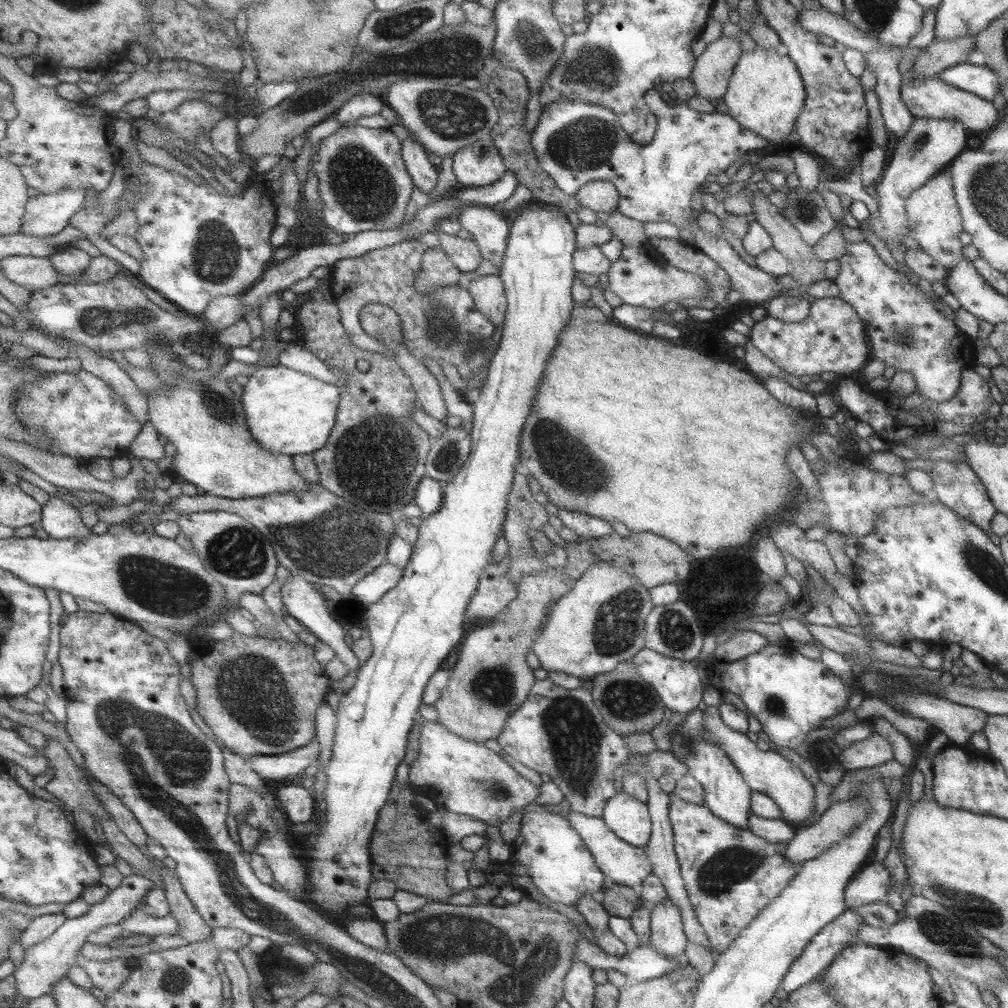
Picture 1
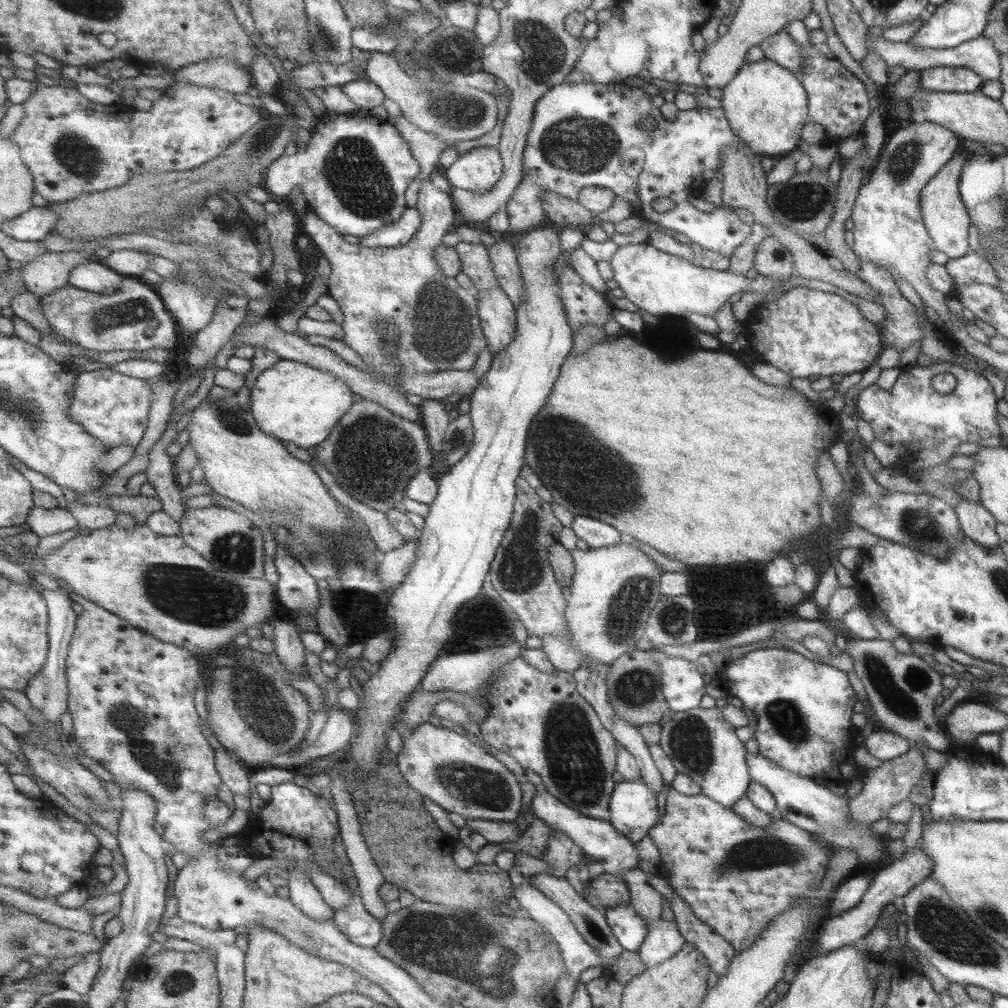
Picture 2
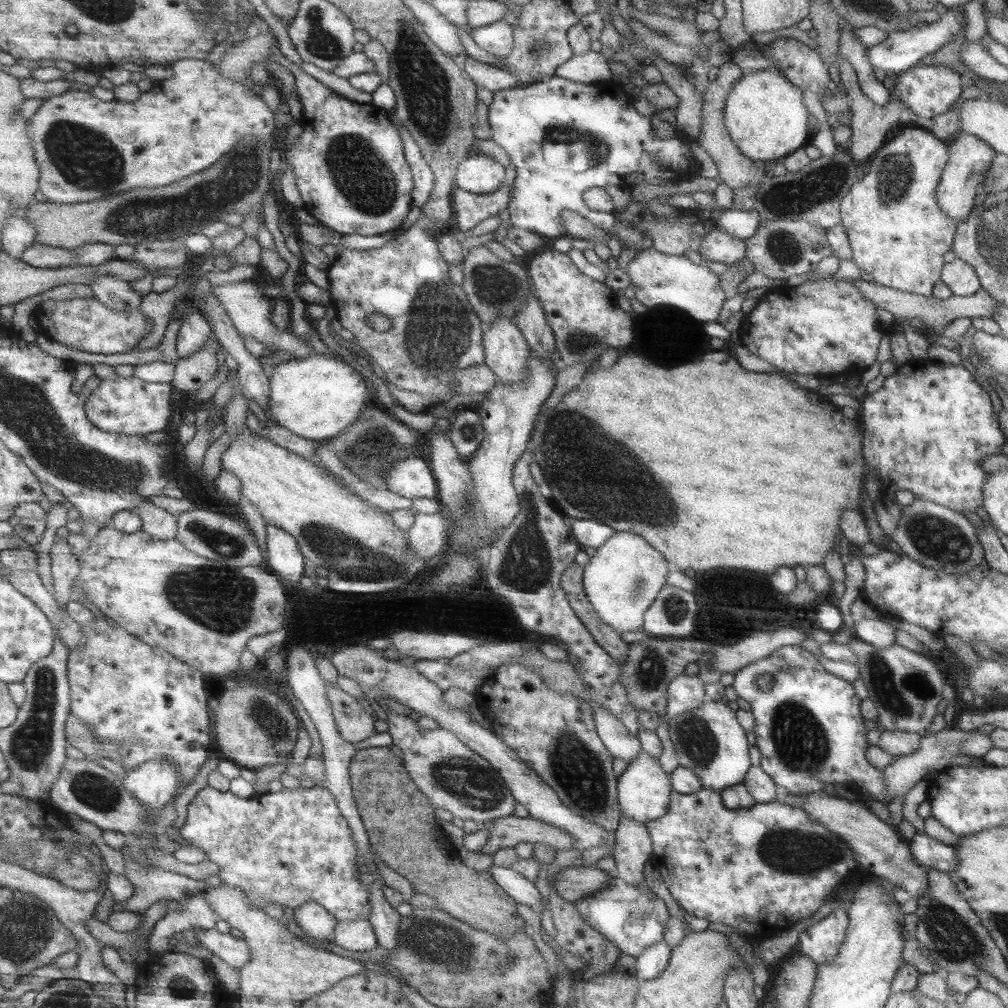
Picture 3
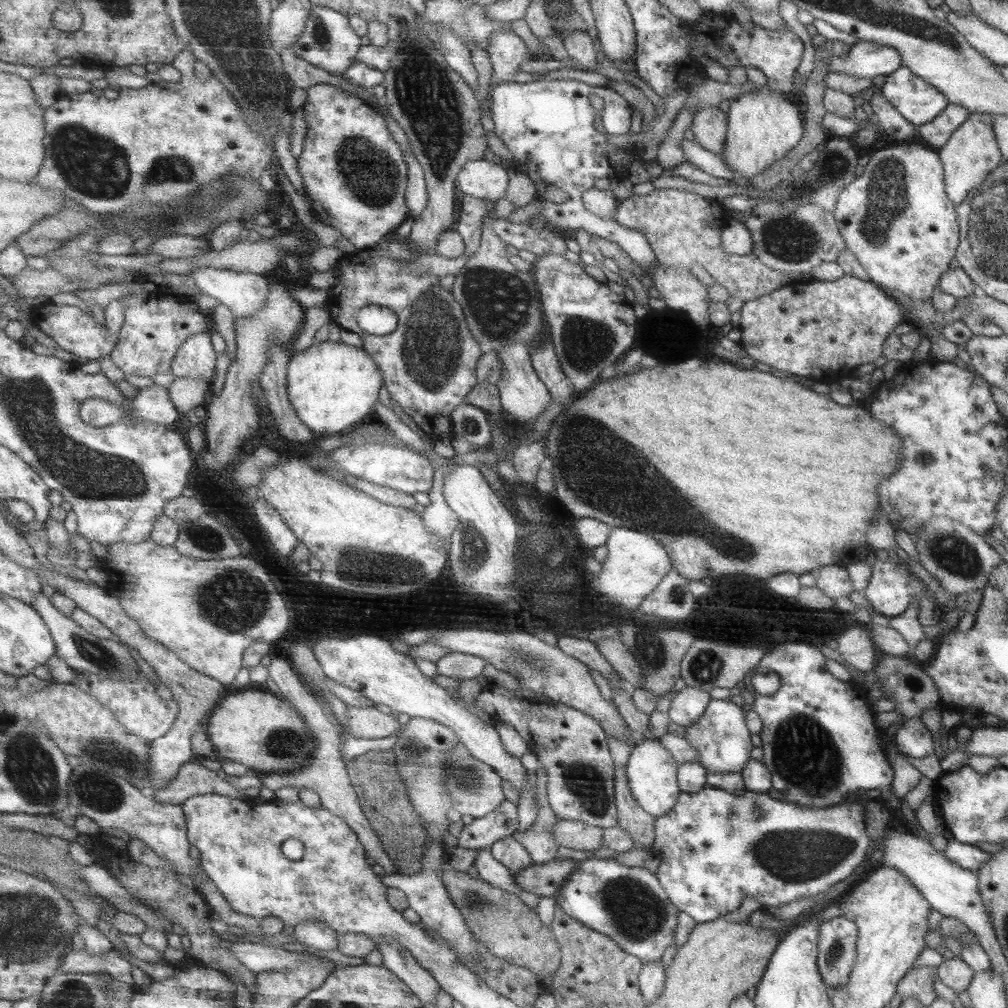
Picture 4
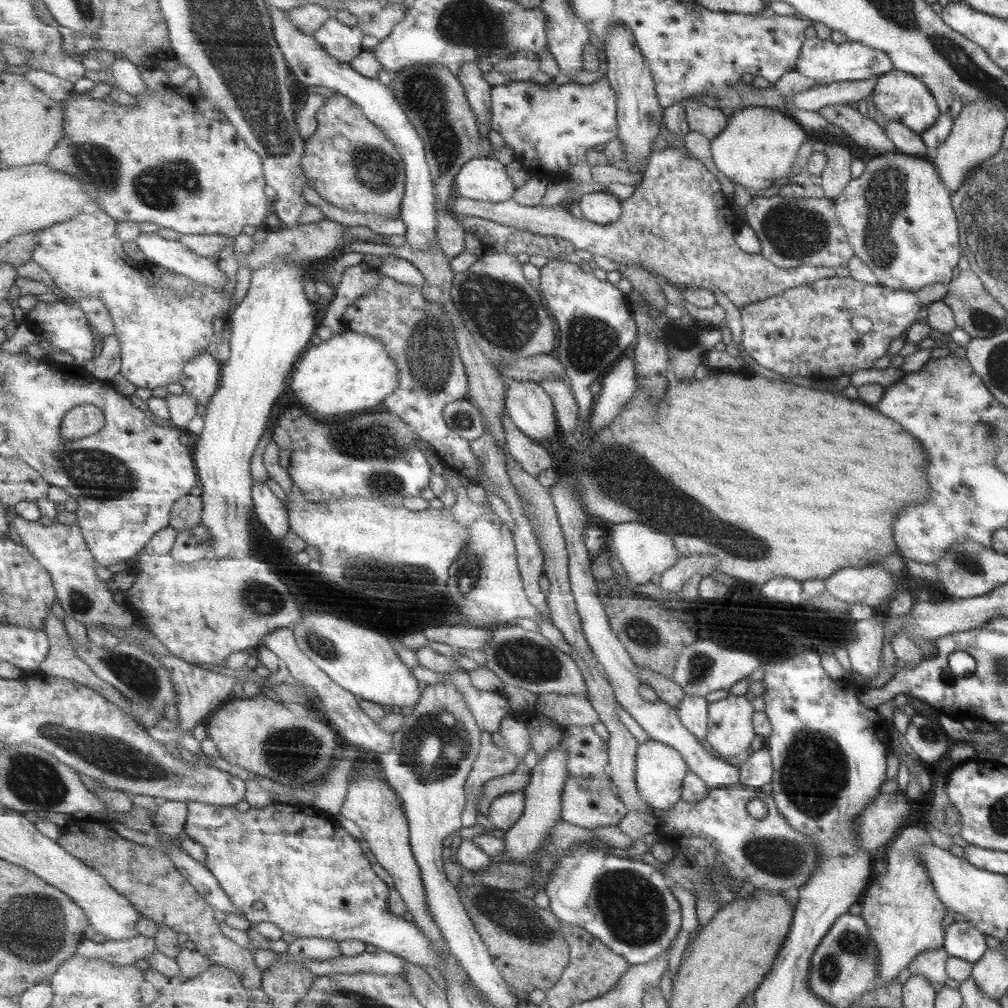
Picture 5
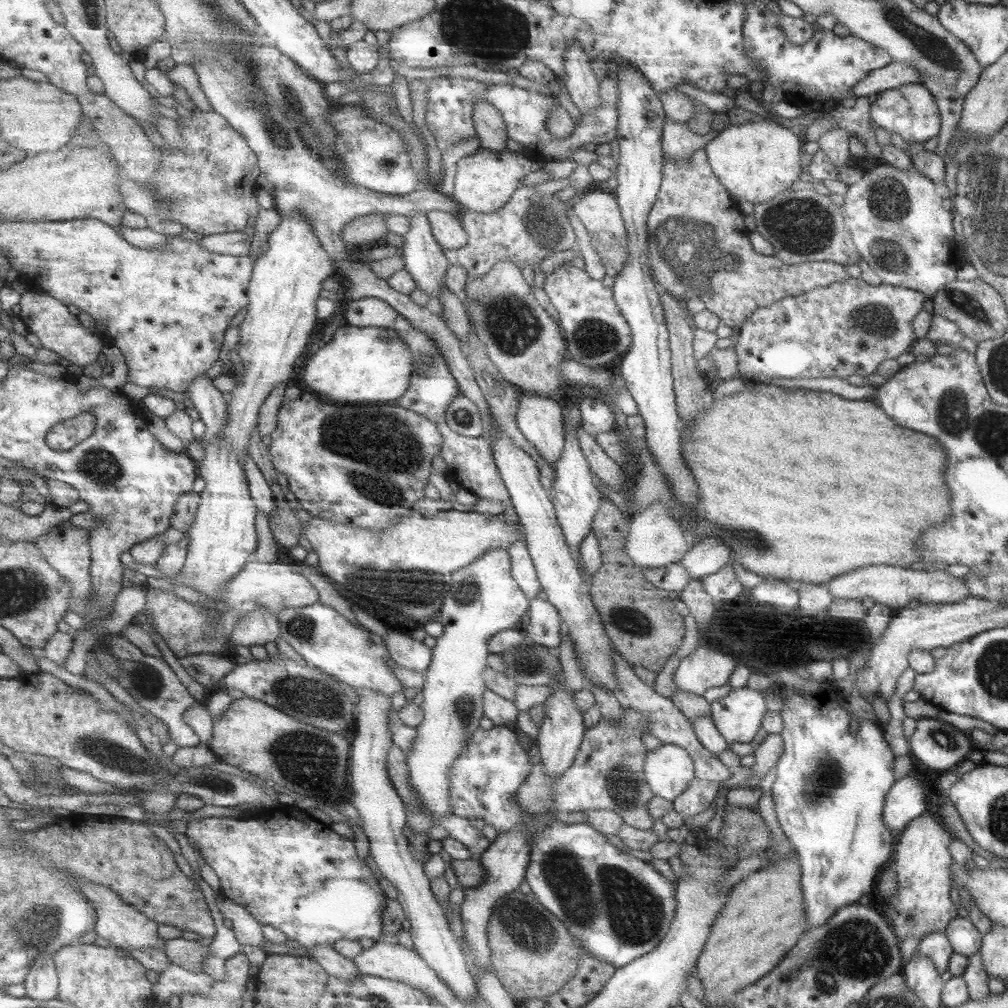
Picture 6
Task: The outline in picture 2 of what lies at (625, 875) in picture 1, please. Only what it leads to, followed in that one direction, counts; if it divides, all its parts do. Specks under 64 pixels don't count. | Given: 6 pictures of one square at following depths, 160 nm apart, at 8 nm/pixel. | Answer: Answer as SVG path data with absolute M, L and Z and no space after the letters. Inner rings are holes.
M538 787L532 796L531 812L533 818L542 820L548 828L554 828L567 835L584 854L593 858L601 864L603 870L609 874L618 876L622 880L622 872L627 869L637 867L637 853L635 846L626 836L617 832L609 824L609 821L583 816L572 808L565 806L560 800L557 800L550 792L543 787Z

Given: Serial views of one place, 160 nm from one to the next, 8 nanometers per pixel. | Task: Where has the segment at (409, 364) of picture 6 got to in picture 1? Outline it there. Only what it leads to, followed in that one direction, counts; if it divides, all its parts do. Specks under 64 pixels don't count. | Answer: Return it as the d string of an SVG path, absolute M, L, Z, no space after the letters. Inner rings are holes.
M281 364L261 366L244 387L242 401L255 440L275 454L314 455L325 448L338 420L342 401L339 385Z

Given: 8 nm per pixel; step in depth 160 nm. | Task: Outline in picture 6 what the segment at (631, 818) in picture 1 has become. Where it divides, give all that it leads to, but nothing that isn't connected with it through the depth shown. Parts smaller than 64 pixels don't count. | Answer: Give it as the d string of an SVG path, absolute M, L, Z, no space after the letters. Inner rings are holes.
M663 743L644 756L644 779L655 796L672 801L694 779L689 753L673 743Z

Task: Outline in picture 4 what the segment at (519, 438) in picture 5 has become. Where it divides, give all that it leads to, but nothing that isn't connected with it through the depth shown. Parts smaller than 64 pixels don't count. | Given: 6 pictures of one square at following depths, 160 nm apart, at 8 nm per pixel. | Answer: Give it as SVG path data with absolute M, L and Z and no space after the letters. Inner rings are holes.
M539 441L519 444L513 450L511 464L521 484L534 487L541 464L547 462L544 450L544 444Z

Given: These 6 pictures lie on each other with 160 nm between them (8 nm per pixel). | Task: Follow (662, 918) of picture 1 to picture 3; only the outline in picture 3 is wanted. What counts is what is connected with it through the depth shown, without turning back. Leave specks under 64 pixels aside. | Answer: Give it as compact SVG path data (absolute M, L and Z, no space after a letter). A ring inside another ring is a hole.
M663 938L661 941L645 948L643 953L635 957L635 963L632 964L634 975L638 982L649 981L665 969L671 954L671 948L667 946Z

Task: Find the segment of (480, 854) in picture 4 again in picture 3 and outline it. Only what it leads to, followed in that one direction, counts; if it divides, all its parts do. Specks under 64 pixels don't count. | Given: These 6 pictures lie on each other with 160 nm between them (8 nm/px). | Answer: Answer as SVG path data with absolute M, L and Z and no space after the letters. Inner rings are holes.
M491 863L488 871L493 879L509 894L516 902L530 906L539 916L541 910L541 896L531 881L513 869L498 867Z

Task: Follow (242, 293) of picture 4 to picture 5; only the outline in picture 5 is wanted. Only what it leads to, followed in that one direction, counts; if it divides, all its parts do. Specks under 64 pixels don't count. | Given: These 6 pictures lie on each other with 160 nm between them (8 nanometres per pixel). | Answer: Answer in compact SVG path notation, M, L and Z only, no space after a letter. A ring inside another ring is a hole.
M153 232L141 234L136 243L149 261L198 280L201 284L223 287L228 280L213 259L195 254L179 239L167 240Z

